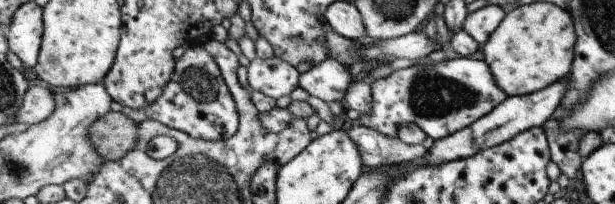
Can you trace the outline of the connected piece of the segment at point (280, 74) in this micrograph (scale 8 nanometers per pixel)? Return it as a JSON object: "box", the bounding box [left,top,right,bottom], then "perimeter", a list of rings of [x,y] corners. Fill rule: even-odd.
{"box":[247,55,300,100],"perimeter":[[[276,55],[265,60],[256,57],[247,71],[251,89],[264,92],[275,100],[294,93],[300,86],[300,71]]]}

